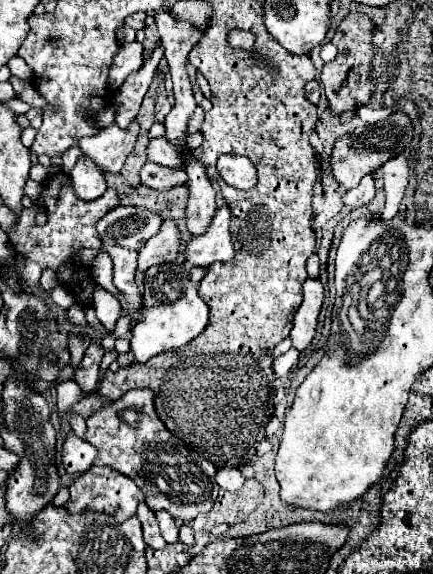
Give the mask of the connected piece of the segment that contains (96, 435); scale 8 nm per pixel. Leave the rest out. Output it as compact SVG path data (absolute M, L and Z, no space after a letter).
M133 389L133 391L125 393L121 399L103 405L87 419L85 441L97 449L97 457L95 457L93 465L107 465L107 467L131 477L137 483L137 487L143 491L145 503L153 513L165 509L173 519L187 523L187 521L195 519L199 513L211 511L211 507L217 499L217 491L219 491L219 485L215 481L217 467L211 461L207 461L205 457L201 457L197 451L193 451L179 437L175 437L163 425L163 421L159 419L159 415L155 411L153 397L155 397L155 393L149 389Z

